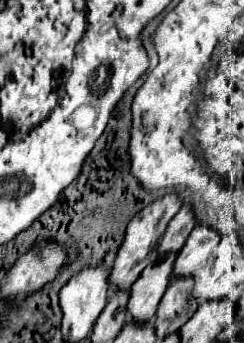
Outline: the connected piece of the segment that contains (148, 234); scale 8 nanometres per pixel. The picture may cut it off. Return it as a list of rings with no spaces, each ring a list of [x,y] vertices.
[[[166,195],[166,197],[158,199],[158,201],[154,201],[152,205],[148,205],[146,209],[142,209],[142,211],[130,221],[128,231],[126,231],[126,239],[124,239],[120,251],[118,251],[118,257],[116,257],[114,267],[112,267],[112,271],[110,271],[110,277],[108,277],[112,291],[126,291],[126,289],[130,289],[132,283],[140,277],[140,273],[142,273],[150,263],[154,263],[154,261],[158,259],[158,255],[154,255],[154,253],[156,253],[156,243],[158,243],[158,239],[162,237],[162,233],[164,233],[168,221],[170,221],[178,211],[180,211],[180,199],[178,199],[176,195]]]

